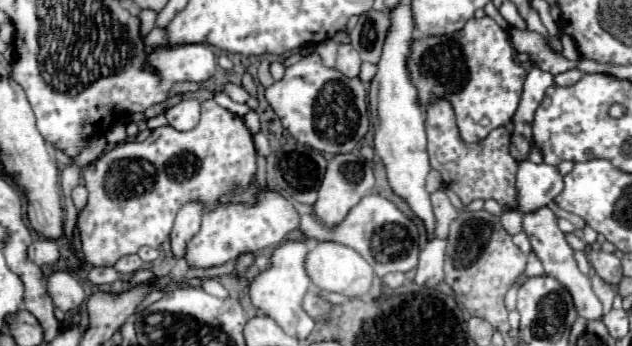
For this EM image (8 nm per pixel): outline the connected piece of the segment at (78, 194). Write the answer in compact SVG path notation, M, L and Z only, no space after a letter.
M81 184L81 186L77 186L77 188L73 190L71 198L73 198L73 204L75 204L77 212L81 212L81 210L85 208L85 204L87 204L87 188L85 188L83 184Z

